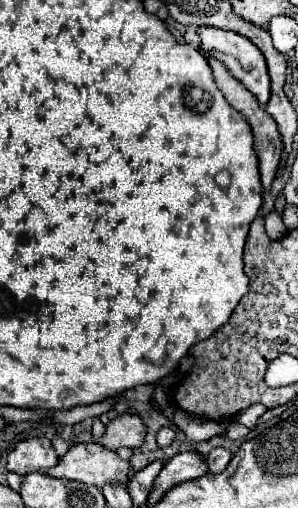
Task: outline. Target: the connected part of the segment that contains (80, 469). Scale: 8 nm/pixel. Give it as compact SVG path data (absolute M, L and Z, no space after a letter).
M77 443L51 471L47 471L47 475L81 481L101 489L107 483L121 485L129 481L129 471L129 461L119 459L115 451L99 447L97 443Z

